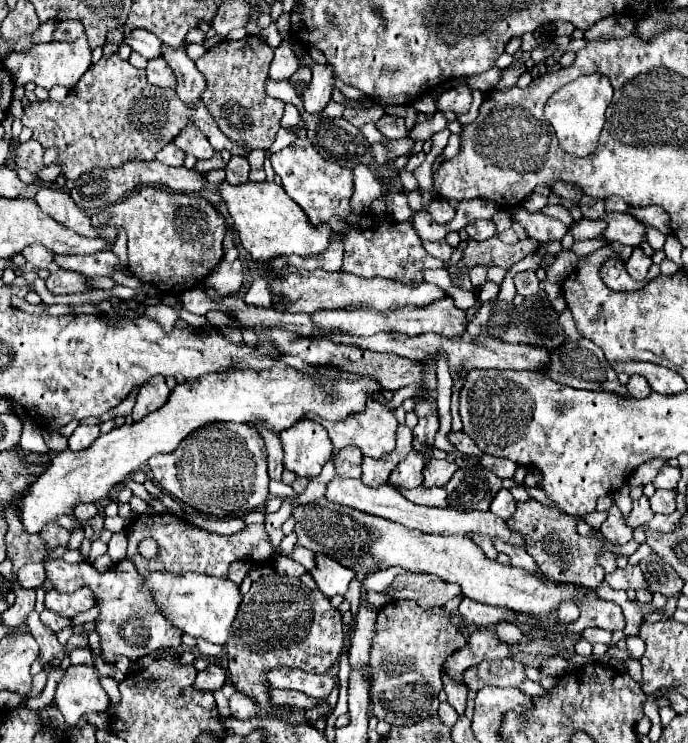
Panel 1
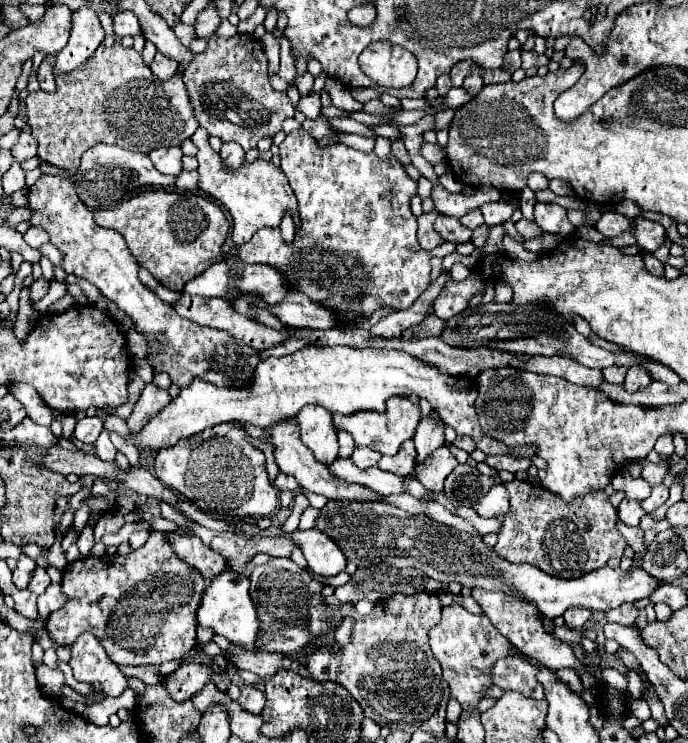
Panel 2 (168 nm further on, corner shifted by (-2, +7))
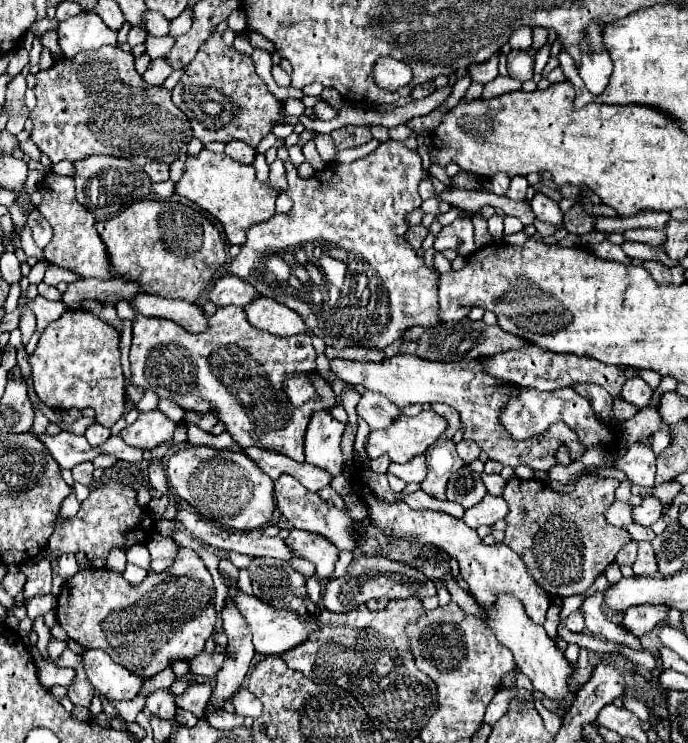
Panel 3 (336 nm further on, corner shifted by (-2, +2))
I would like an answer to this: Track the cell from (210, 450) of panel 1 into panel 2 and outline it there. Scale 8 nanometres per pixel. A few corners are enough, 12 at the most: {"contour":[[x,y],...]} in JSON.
{"contour":[[241,422],[155,456],[155,476],[203,512],[271,516],[265,454]]}

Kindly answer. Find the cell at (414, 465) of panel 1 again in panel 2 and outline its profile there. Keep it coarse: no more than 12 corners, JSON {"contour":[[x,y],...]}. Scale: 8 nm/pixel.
{"contour":[[427,416],[413,436],[417,460],[445,444],[443,426]]}

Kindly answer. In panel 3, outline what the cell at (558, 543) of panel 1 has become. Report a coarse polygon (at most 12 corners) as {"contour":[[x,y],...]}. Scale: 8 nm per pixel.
{"contour":[[617,479],[507,481],[503,543],[549,595],[585,593],[627,531]]}

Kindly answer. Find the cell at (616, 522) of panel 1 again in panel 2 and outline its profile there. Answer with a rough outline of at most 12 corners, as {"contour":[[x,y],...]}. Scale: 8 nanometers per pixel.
{"contour":[[617,520],[619,534],[635,552],[643,550],[641,528],[629,528]]}

